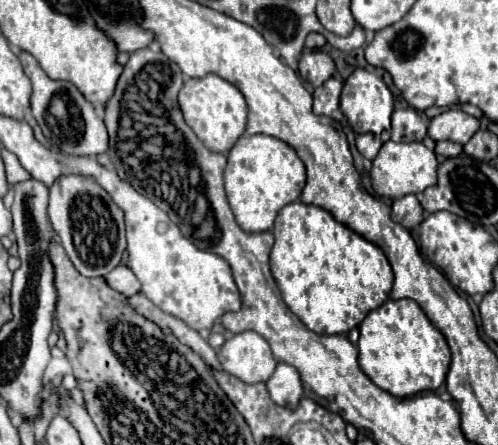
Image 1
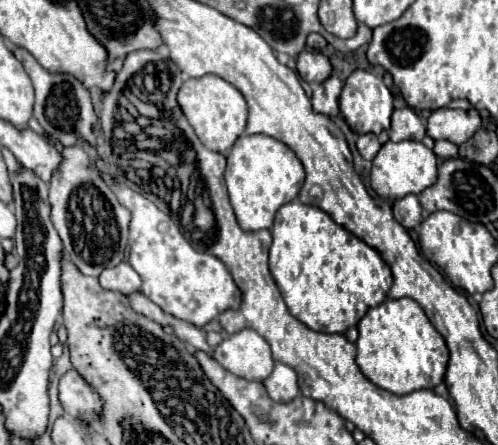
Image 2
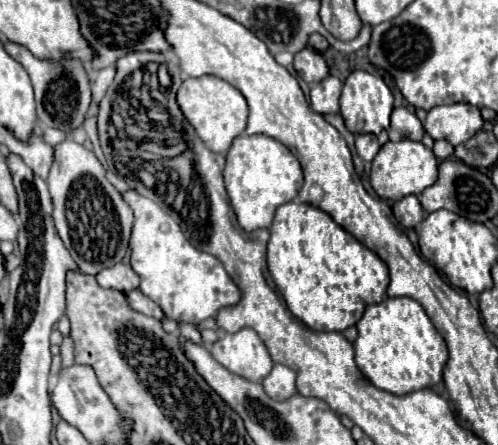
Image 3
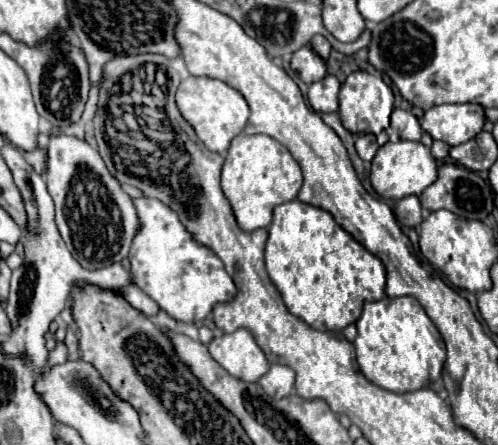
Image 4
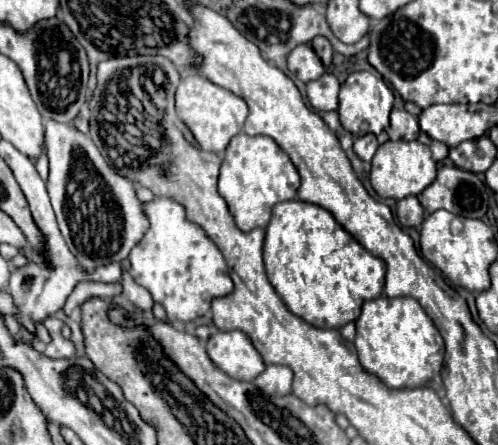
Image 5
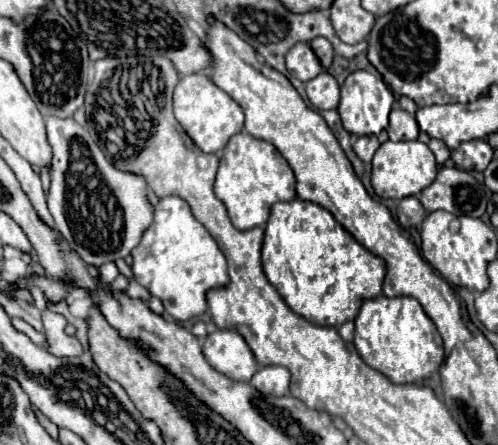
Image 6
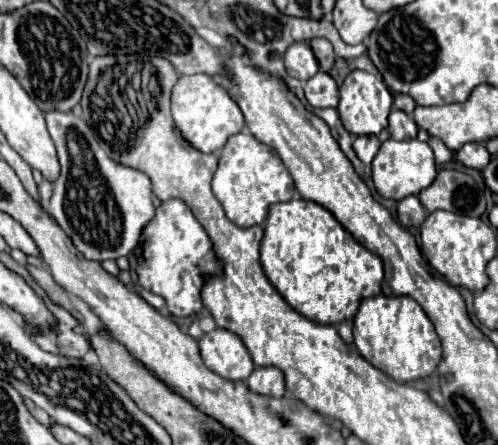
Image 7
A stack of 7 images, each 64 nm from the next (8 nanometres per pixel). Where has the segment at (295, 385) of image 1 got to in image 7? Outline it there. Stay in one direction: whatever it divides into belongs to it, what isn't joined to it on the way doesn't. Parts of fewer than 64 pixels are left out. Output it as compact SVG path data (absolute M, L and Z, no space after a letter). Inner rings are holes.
M256 368L250 378L246 380L248 388L256 394L266 394L266 396L284 396L286 392L286 384L284 384L284 372L280 372L280 368Z

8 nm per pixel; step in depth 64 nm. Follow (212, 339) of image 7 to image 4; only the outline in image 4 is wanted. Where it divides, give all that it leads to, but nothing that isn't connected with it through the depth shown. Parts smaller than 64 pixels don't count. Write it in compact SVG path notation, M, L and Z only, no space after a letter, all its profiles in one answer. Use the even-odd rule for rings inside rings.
M244 328L214 338L208 350L222 368L244 382L258 382L270 368L270 362L256 344L256 338Z

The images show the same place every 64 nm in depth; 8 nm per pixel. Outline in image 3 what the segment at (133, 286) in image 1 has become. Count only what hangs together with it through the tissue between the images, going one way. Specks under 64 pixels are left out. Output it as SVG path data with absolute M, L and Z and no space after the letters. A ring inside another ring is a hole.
M120 262L120 264L114 264L112 268L104 268L100 272L98 284L102 288L114 288L114 290L128 294L130 290L136 290L140 286L140 278L132 270L132 266L126 266Z

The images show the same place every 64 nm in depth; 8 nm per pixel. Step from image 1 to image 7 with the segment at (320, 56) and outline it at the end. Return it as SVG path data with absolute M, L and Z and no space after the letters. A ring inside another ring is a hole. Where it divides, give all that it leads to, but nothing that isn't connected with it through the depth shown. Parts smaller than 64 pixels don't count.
M308 42L292 44L284 54L284 64L286 64L286 72L292 78L298 78L302 82L312 78L320 70L318 60L316 60Z

